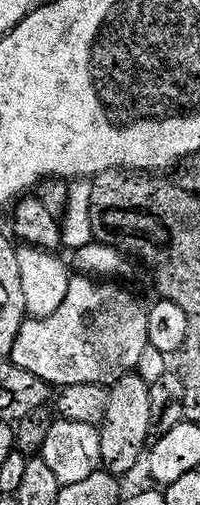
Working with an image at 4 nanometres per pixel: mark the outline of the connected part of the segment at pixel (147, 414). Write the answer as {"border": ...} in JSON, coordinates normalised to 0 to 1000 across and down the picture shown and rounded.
{"border":[[[680,737],[630,741],[565,764],[545,766],[540,816],[500,846],[510,869],[510,911],[525,929],[555,939],[625,943],[645,931],[690,923],[690,913],[715,913],[740,891],[750,867],[750,842],[780,836],[780,824],[760,816],[760,784],[750,782],[755,758],[725,756]]]}

